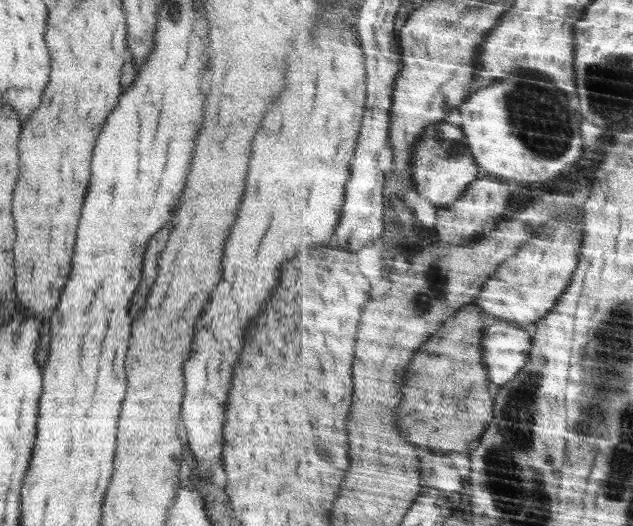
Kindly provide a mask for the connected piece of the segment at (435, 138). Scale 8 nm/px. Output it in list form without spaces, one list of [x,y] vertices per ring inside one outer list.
[[[447,121],[432,124],[423,132],[423,139],[415,144],[414,179],[417,194],[430,200],[438,210],[460,200],[467,188],[480,176],[480,165],[475,159],[466,133],[461,126]]]

